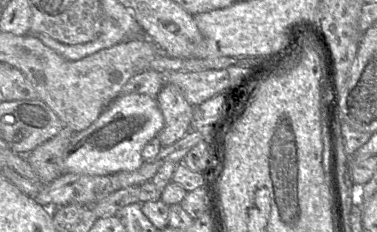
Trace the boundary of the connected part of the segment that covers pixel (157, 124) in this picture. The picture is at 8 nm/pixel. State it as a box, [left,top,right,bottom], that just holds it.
[64,94,164,175]

